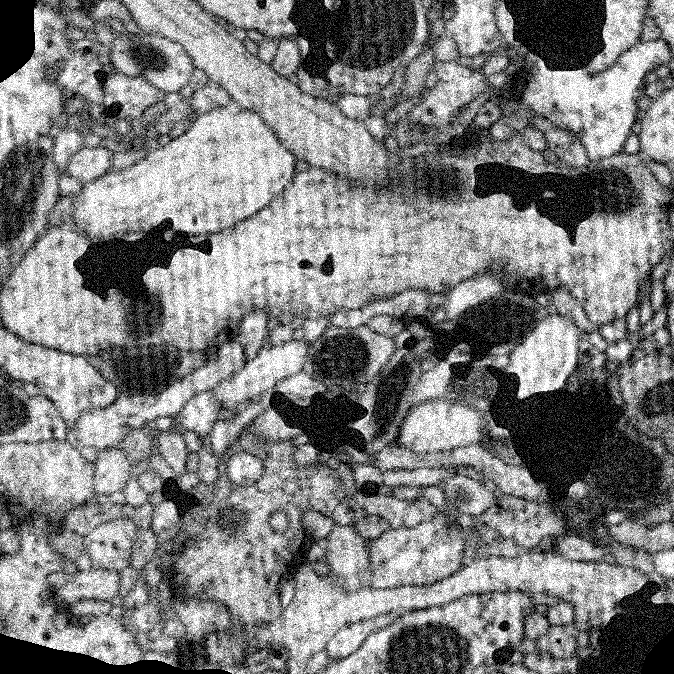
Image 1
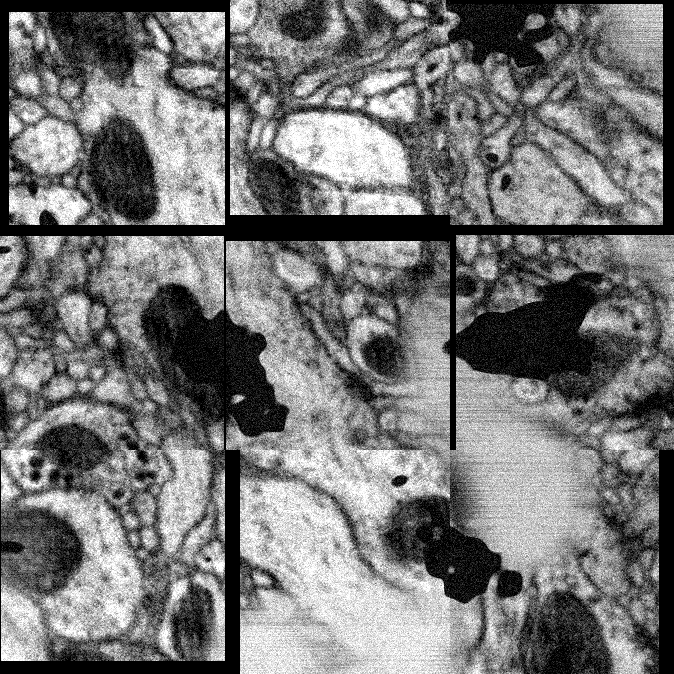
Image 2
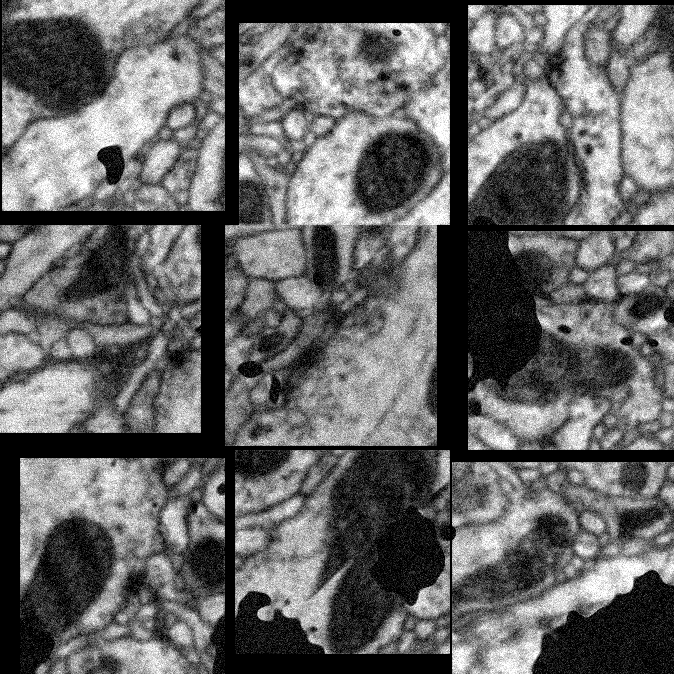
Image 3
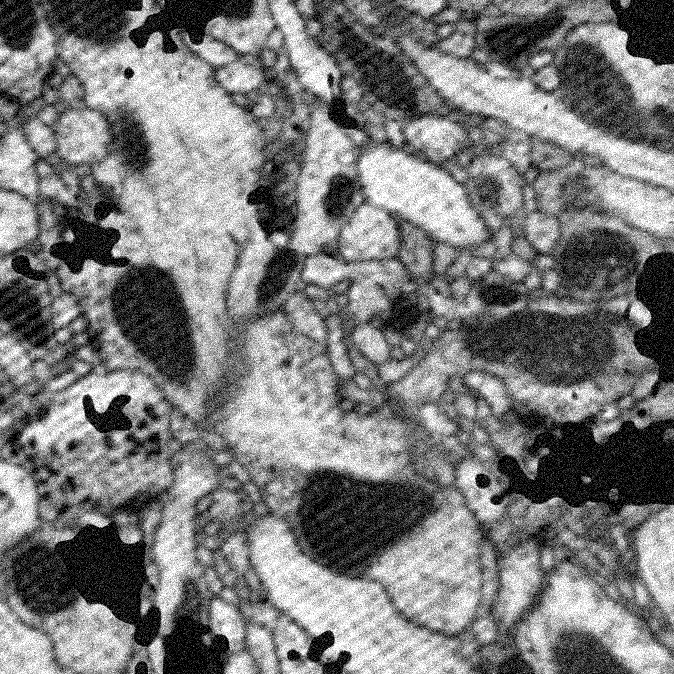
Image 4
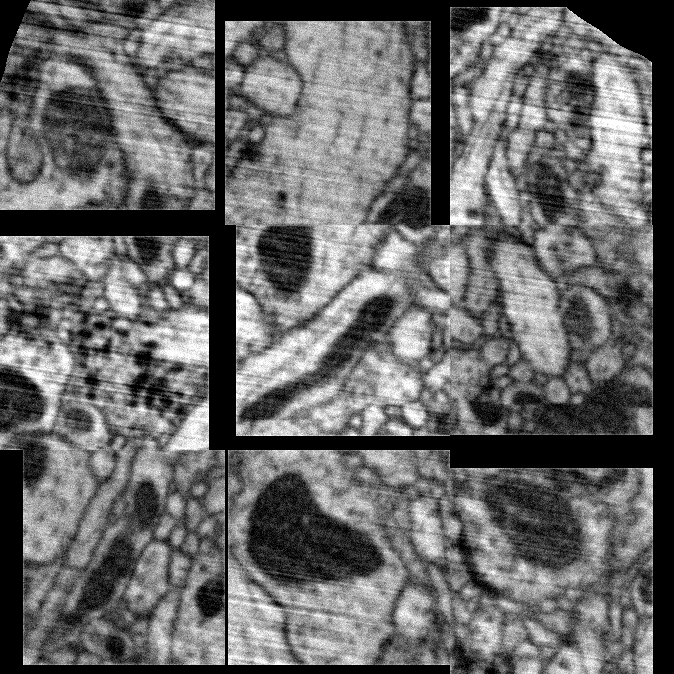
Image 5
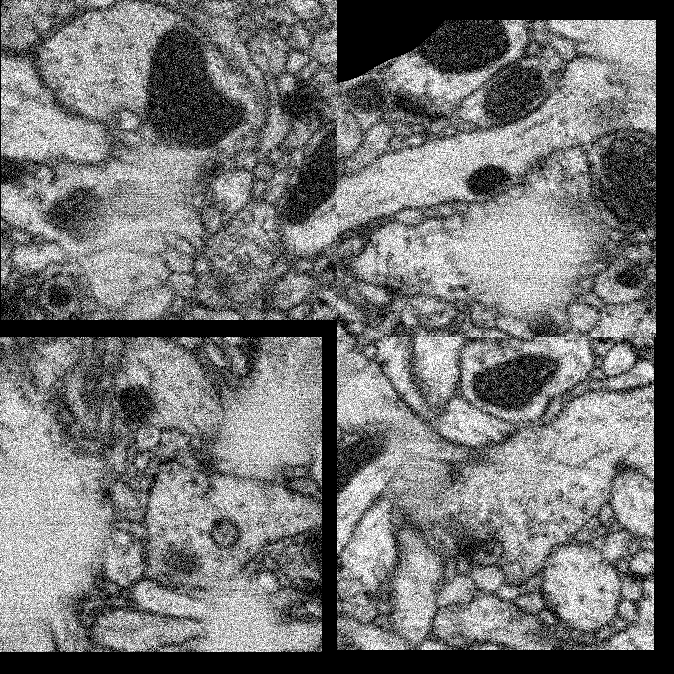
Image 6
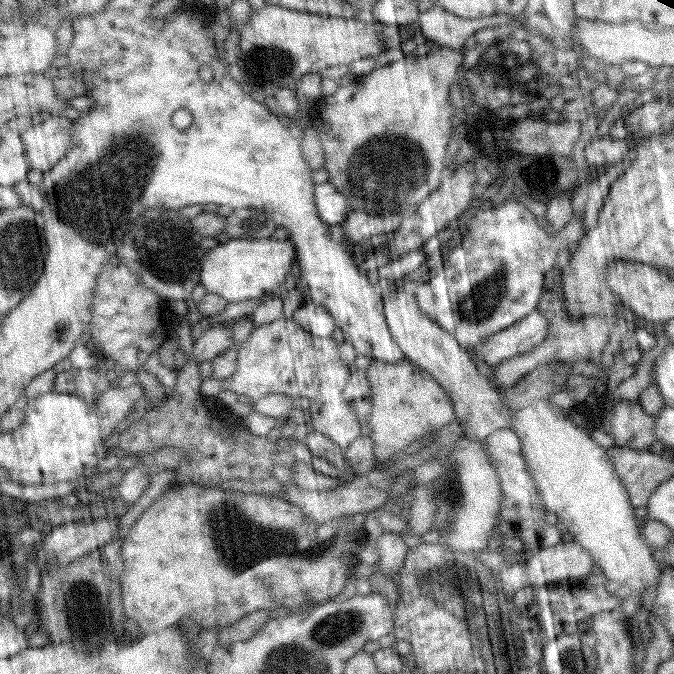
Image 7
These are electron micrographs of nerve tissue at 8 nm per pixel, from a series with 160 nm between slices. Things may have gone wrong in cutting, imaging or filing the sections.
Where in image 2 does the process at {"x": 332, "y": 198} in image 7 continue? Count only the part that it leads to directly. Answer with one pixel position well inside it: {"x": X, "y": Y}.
{"x": 401, "y": 105}

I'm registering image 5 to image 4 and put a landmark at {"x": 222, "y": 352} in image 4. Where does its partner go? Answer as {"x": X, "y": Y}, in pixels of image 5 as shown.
{"x": 326, "y": 328}

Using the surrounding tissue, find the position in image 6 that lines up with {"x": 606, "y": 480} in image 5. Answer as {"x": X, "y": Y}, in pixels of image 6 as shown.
{"x": 613, "y": 153}

